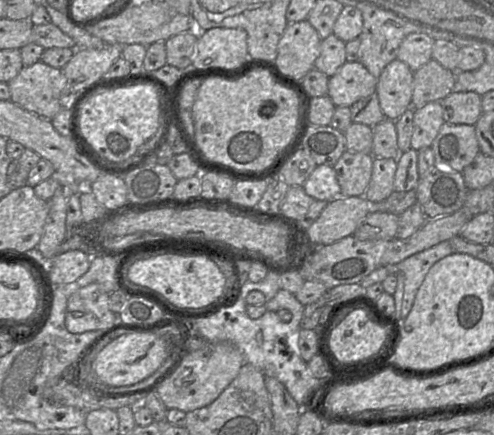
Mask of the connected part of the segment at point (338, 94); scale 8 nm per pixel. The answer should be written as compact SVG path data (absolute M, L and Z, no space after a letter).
M346 61L328 79L327 95L336 107L350 107L355 102L376 93L377 78L359 61Z

